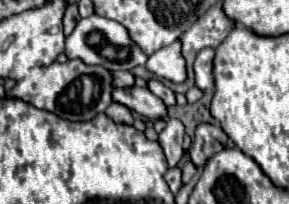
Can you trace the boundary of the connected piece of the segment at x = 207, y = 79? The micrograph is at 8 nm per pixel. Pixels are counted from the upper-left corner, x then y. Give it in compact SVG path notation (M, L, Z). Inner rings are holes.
M205 48L197 54L195 62L193 62L193 70L195 70L195 86L199 90L207 90L213 88L213 48Z

